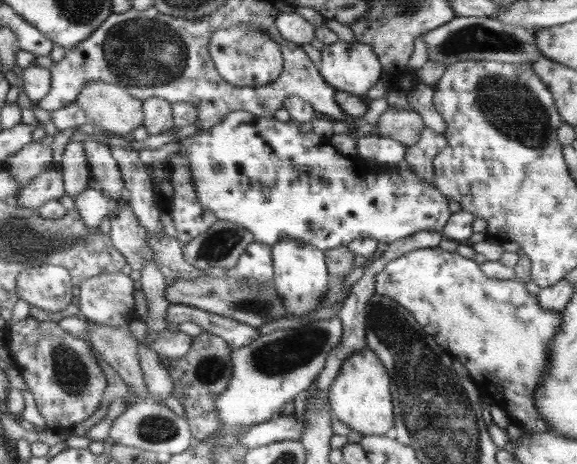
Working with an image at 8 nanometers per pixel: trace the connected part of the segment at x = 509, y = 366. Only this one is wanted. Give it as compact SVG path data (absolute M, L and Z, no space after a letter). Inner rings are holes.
M439 246L433 248L421 248L407 252L399 257L392 259L385 267L383 271L375 277L375 293L380 296L385 296L393 299L393 301L399 303L401 307L408 309L415 318L415 321L425 330L425 333L429 334L435 342L442 347L443 351L449 353L453 359L463 363L469 371L469 378L477 386L477 391L482 397L487 397L490 399L490 405L495 405L501 407L503 411L509 413L511 419L516 423L519 423L527 432L547 432L552 431L551 427L547 426L547 423L543 421L541 413L537 411L535 407L535 388L539 386L539 382L543 380L543 370L547 366L547 356L549 356L549 349L547 349L547 344L553 340L553 336L557 334L559 330L559 324L561 324L561 313L557 311L545 311L541 307L537 295L532 295L527 291L525 282L519 278L500 280L488 278L480 268L481 259L477 258L467 258L463 257L456 252L449 252L446 250L441 250Z

